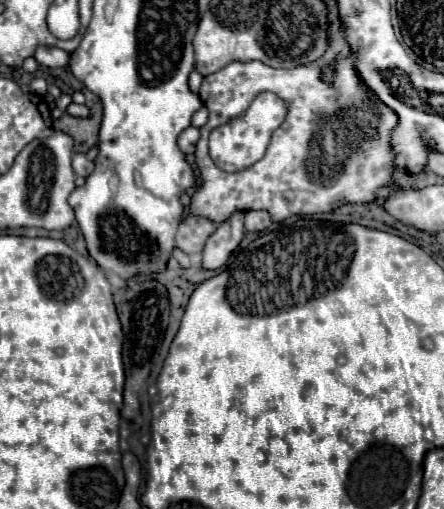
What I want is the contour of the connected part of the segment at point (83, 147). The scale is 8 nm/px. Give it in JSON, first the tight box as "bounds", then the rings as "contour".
{"bounds":[53,104,103,152],"contour":[[[95,104],[91,108],[89,118],[73,118],[73,116],[65,114],[53,122],[53,128],[61,130],[73,138],[75,152],[87,152],[89,148],[93,148],[97,144],[101,116],[103,116],[103,108],[101,108],[101,104]]]}

